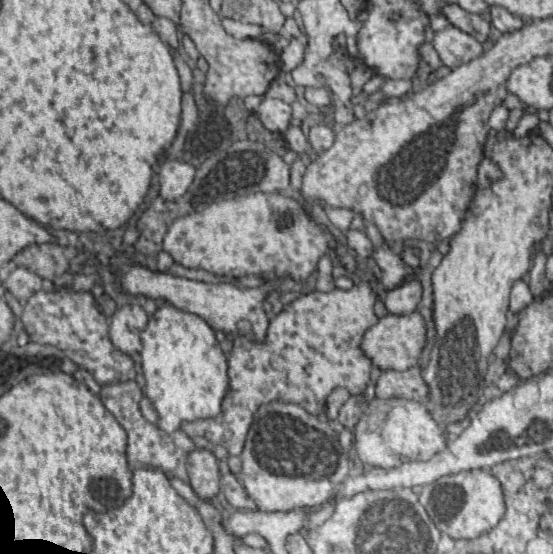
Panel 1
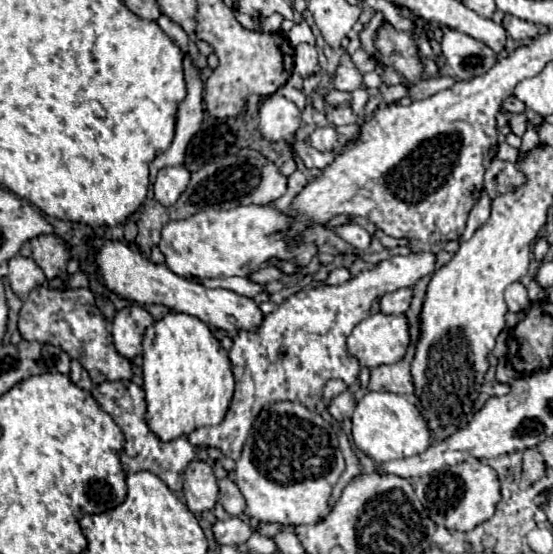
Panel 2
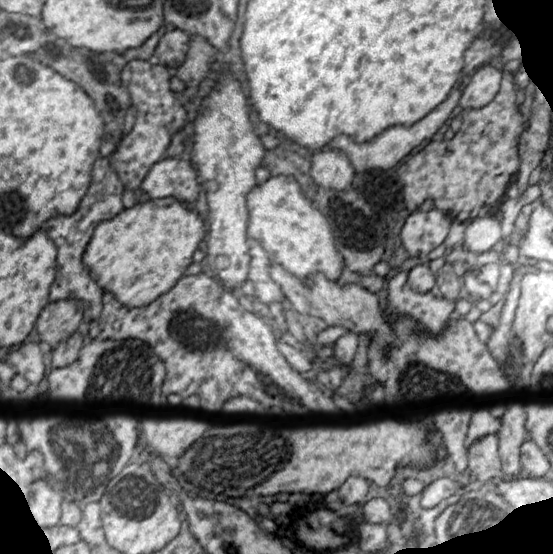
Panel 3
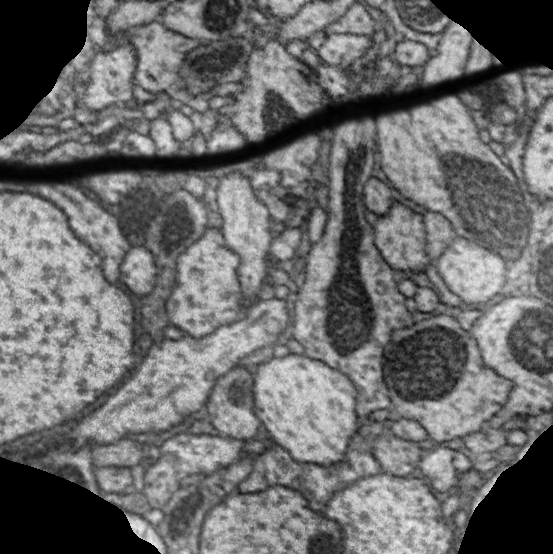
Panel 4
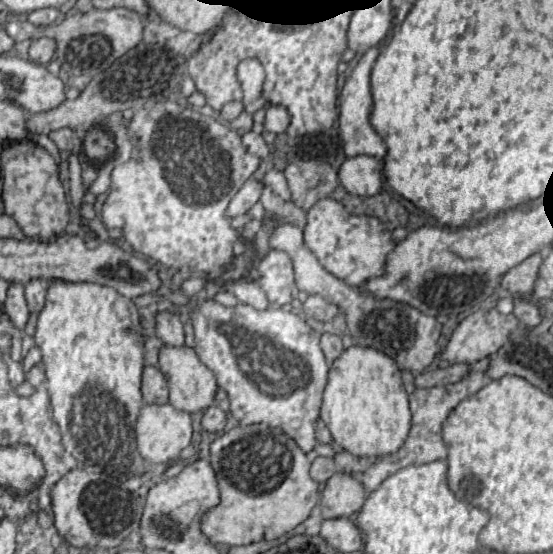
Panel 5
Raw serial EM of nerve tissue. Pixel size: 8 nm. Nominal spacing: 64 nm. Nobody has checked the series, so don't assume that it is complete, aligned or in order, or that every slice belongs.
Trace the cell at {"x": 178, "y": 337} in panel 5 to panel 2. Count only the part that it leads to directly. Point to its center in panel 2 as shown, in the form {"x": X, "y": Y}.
{"x": 396, "y": 303}

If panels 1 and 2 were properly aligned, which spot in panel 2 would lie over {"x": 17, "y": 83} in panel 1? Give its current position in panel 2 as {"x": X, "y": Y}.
{"x": 13, "y": 87}

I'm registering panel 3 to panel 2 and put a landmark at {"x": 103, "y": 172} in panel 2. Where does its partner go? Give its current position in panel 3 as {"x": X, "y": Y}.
{"x": 305, "y": 89}

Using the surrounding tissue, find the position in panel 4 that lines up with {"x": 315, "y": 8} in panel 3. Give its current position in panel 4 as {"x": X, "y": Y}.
{"x": 14, "y": 369}

